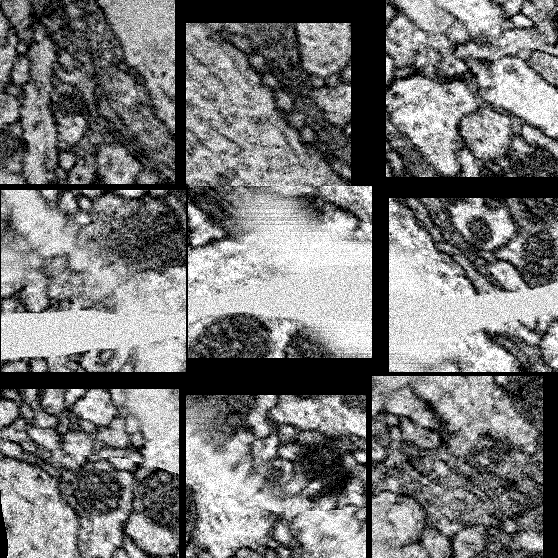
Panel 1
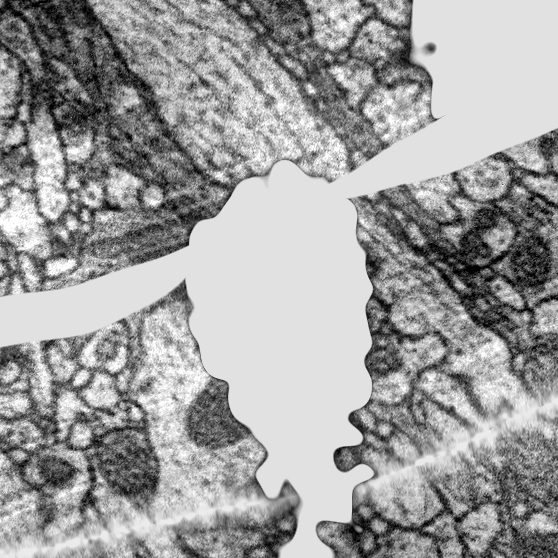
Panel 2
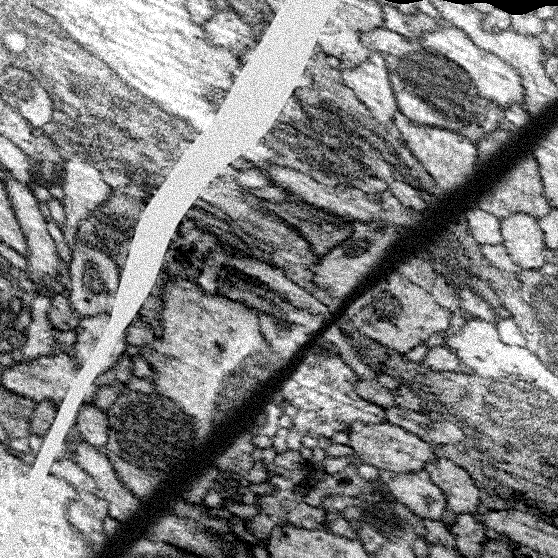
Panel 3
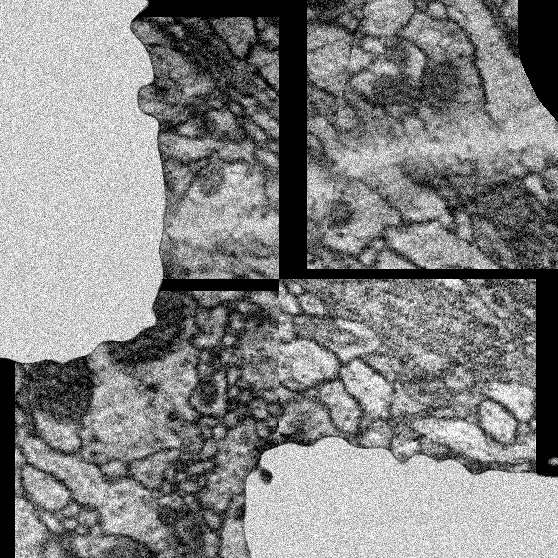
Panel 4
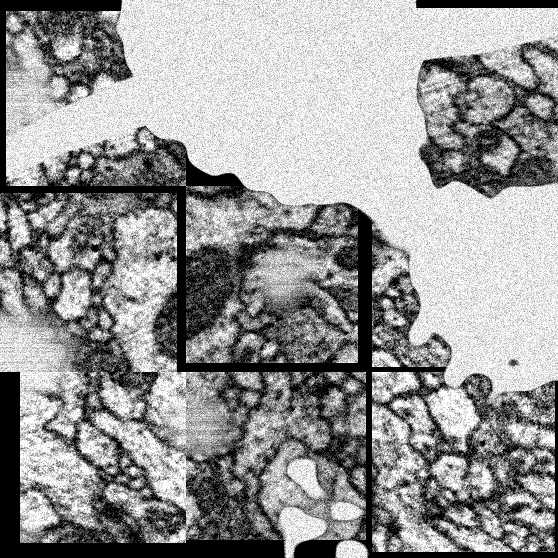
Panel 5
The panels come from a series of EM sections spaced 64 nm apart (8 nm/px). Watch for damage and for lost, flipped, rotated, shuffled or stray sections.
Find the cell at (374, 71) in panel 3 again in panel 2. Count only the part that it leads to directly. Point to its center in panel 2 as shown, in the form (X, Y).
(356, 78)

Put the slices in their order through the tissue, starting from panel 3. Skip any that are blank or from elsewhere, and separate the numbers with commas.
3, 4, 5, 2, 1

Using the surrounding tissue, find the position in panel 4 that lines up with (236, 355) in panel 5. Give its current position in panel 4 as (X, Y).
(203, 377)

